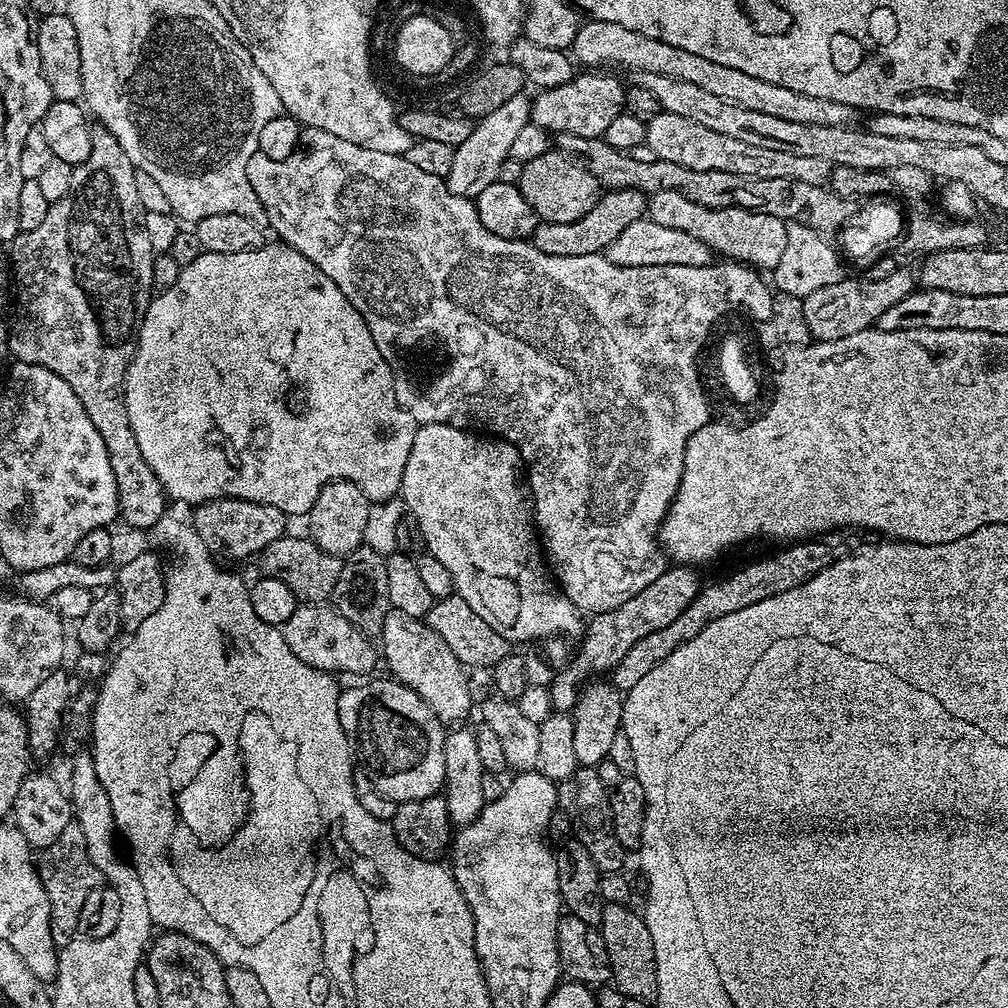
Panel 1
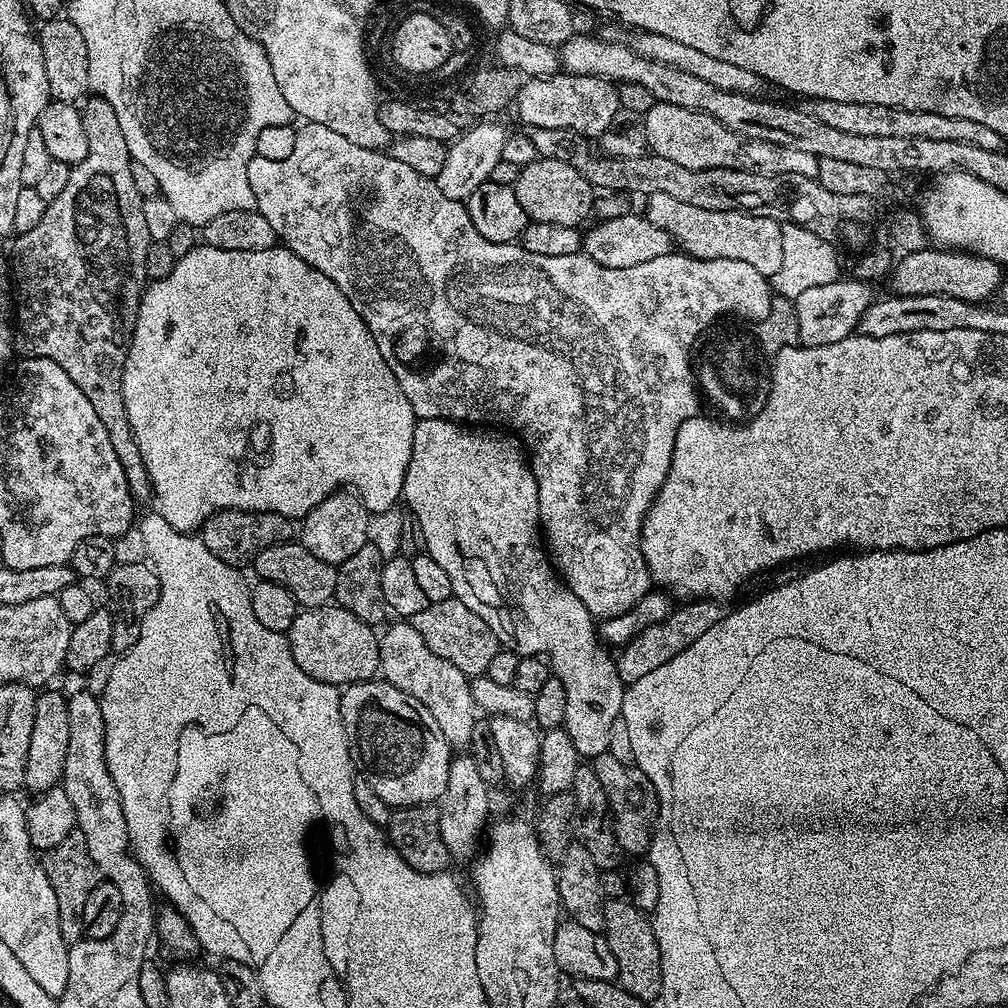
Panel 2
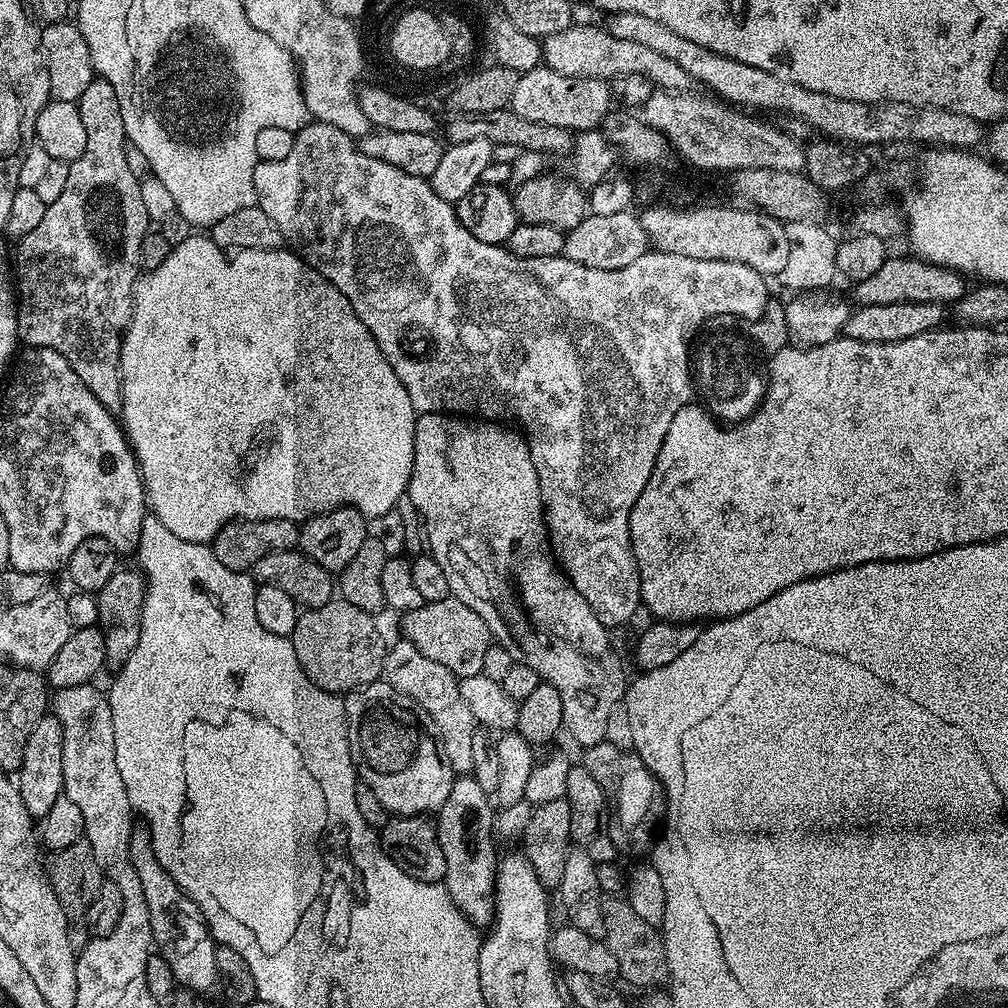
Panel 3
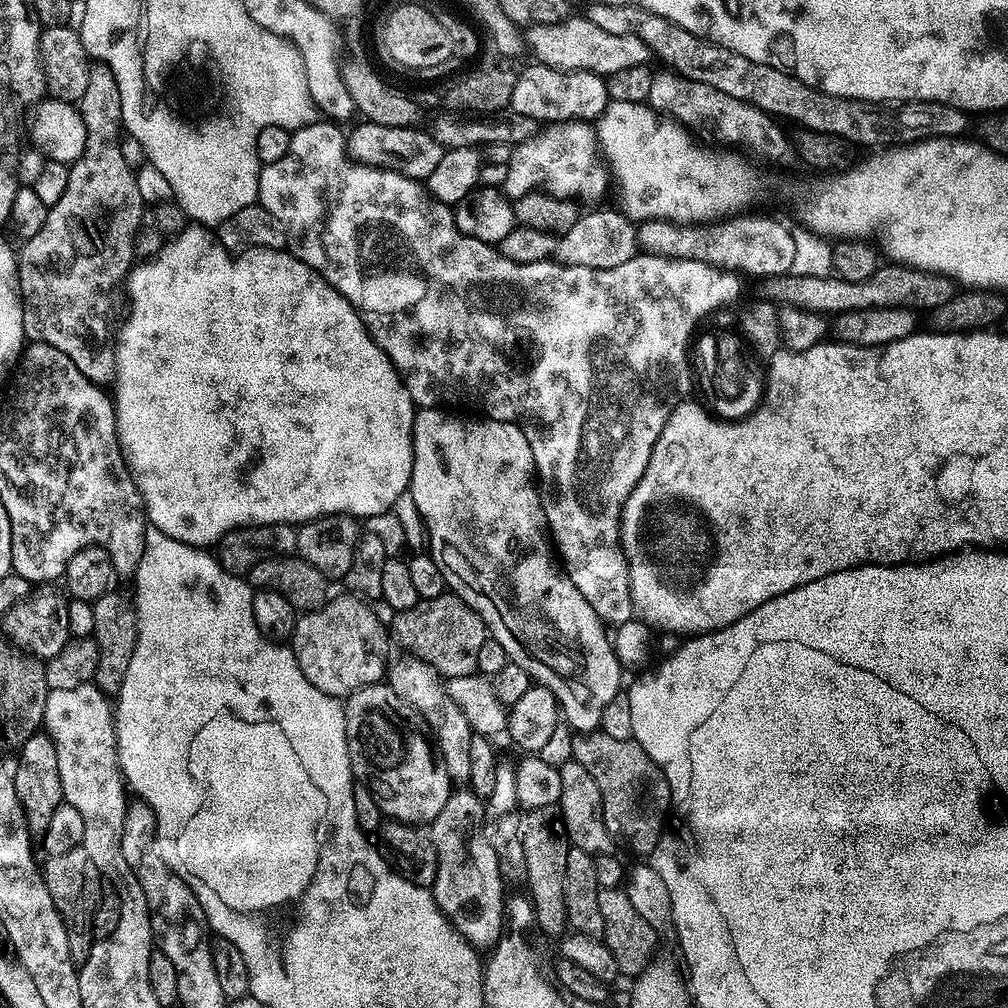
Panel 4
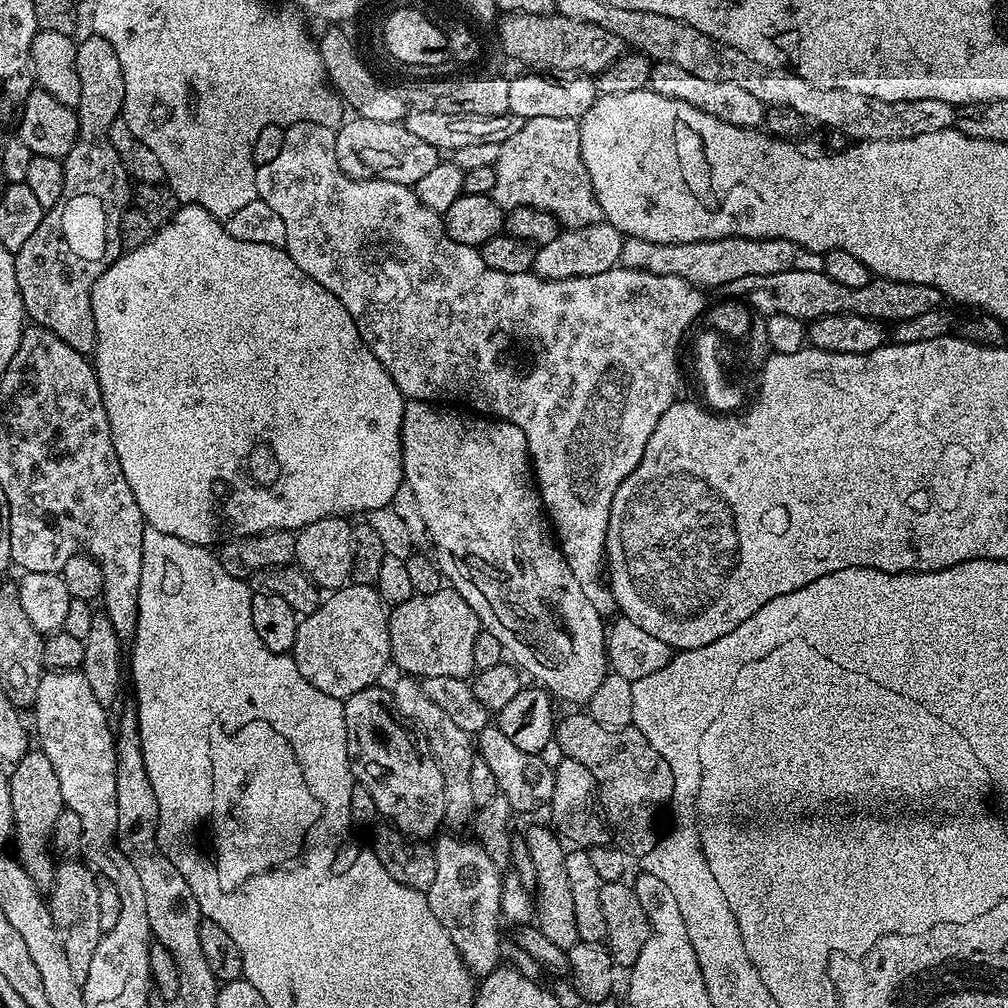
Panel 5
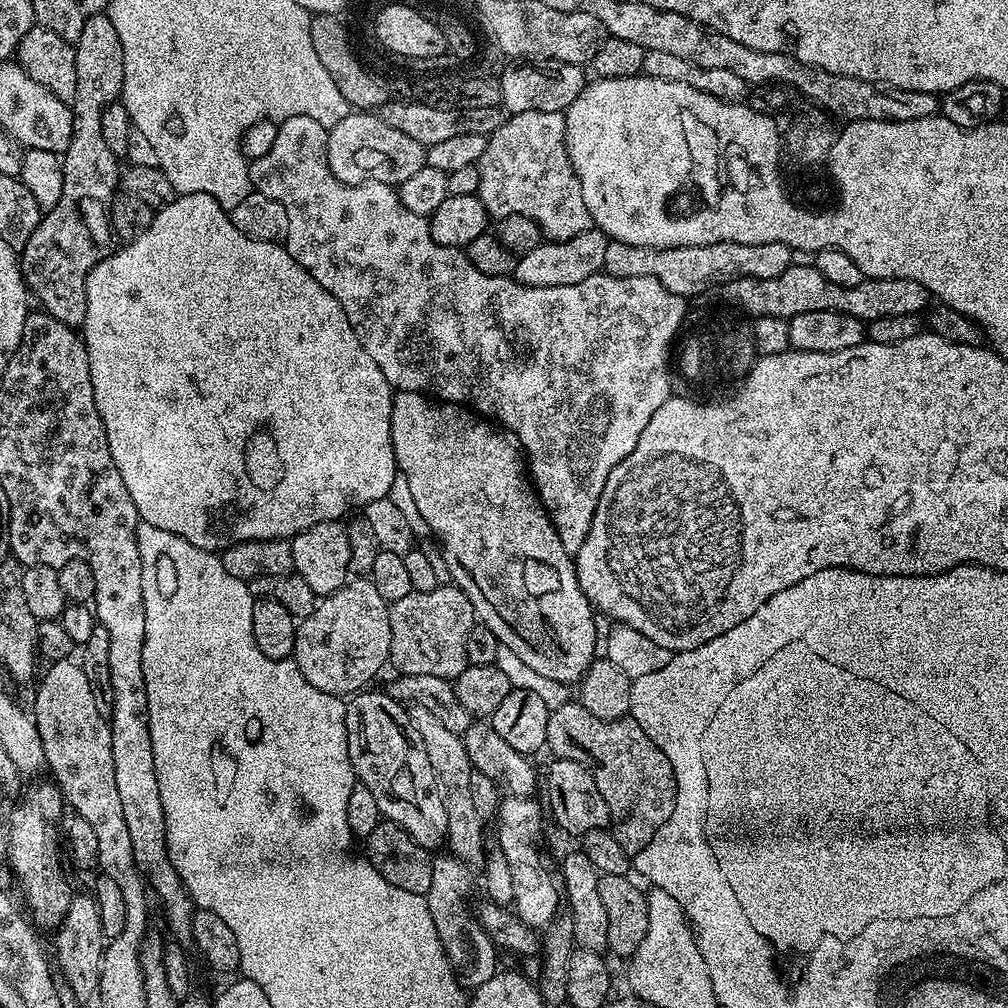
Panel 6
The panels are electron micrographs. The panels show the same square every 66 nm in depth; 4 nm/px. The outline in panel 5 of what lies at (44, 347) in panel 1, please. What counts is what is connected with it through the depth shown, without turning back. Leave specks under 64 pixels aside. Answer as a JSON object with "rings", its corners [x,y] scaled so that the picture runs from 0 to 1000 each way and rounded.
{"rings":[[[94,34],[88,37],[88,40],[80,39],[75,46],[75,64],[77,79],[81,81],[81,97],[73,108],[77,117],[77,135],[73,145],[62,159],[62,196],[58,196],[56,203],[45,209],[38,228],[34,228],[34,232],[30,232],[30,236],[22,243],[22,248],[14,252],[16,279],[27,316],[33,322],[58,331],[58,335],[62,335],[65,343],[73,343],[73,347],[84,351],[90,350],[95,344],[91,285],[121,252],[119,221],[123,211],[128,209],[129,199],[133,194],[124,156],[118,155],[109,141],[109,127],[113,119],[121,115],[123,105],[121,62],[117,62],[117,54],[113,54],[113,46],[109,46],[105,38]]]}

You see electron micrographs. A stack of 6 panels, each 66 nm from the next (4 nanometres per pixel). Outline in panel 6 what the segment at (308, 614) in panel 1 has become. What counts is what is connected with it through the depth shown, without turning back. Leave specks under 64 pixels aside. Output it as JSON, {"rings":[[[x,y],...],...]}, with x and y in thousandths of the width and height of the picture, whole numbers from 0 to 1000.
{"rings":[[[365,573],[346,574],[334,587],[328,587],[326,591],[320,592],[312,606],[303,615],[297,616],[294,624],[294,640],[290,651],[296,665],[300,665],[304,677],[308,677],[308,681],[315,681],[315,685],[323,688],[338,692],[344,691],[344,687],[353,688],[364,684],[368,680],[365,678],[380,665],[381,659],[383,663],[387,655],[386,602],[379,589],[371,585],[369,576]]]}

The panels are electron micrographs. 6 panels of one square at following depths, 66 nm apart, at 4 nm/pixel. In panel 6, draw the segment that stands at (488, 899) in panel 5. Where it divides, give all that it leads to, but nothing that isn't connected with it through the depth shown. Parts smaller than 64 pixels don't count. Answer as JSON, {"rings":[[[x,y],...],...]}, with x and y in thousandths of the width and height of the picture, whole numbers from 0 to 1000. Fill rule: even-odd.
{"rings":[[[439,847],[440,849],[434,848],[429,855],[429,879],[430,884],[428,888],[424,890],[426,899],[429,901],[429,910],[431,911],[431,923],[435,925],[435,931],[438,935],[438,942],[442,946],[444,951],[444,957],[448,959],[448,967],[452,969],[456,979],[461,982],[471,982],[478,978],[478,974],[486,974],[486,970],[492,967],[494,963],[494,957],[492,957],[492,947],[494,947],[494,941],[491,937],[488,936],[488,932],[481,927],[476,918],[466,908],[466,905],[460,901],[451,901],[450,898],[456,893],[456,885],[452,881],[460,881],[464,877],[464,869],[461,862],[458,860],[455,853],[447,847]],[[436,881],[448,881],[444,886],[439,889],[436,885]]]}

